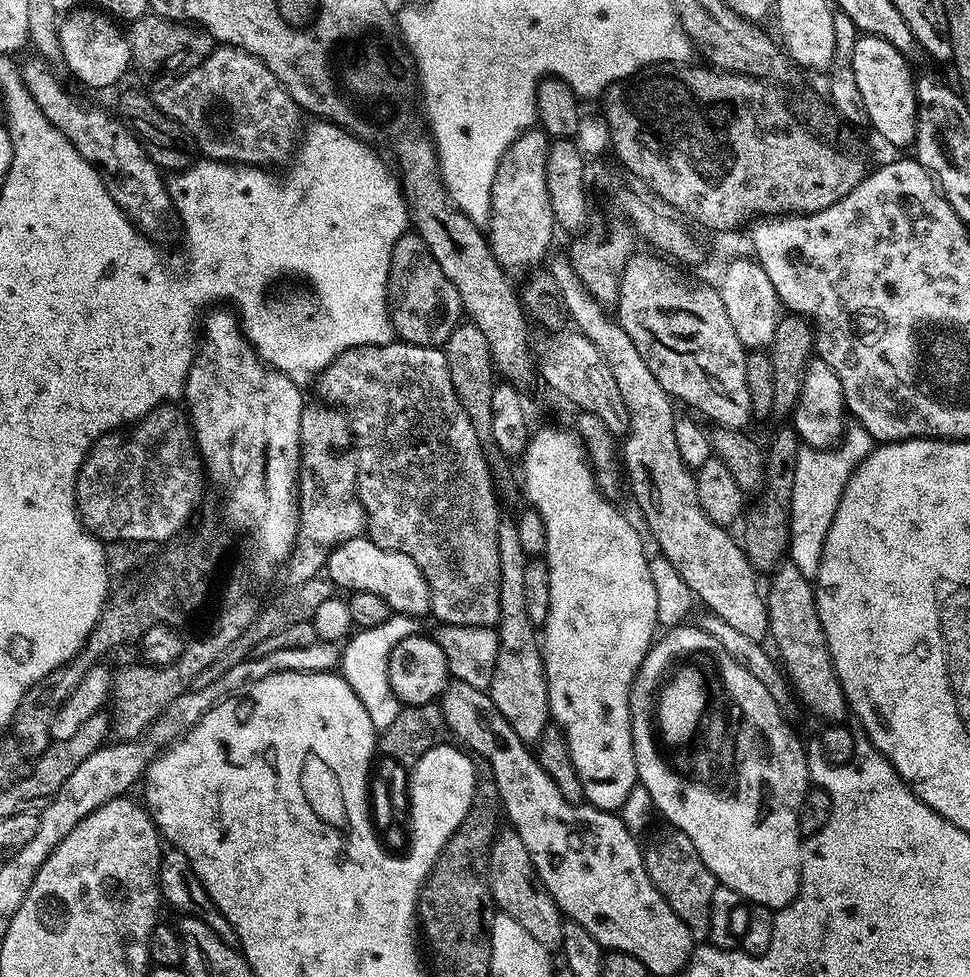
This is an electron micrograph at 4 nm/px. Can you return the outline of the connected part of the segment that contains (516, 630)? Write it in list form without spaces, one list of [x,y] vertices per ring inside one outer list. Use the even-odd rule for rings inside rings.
[[[508,514],[501,515],[498,522],[498,558],[500,559],[500,623],[498,635],[498,658],[492,675],[490,695],[494,706],[510,722],[510,730],[518,734],[524,744],[535,745],[542,730],[550,722],[548,711],[548,679],[544,677],[542,644],[537,629],[526,614],[524,576],[530,558],[522,550],[519,526]]]

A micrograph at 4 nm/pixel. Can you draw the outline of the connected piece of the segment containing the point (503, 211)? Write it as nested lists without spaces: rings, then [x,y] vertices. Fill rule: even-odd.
[[[525,129],[498,162],[492,187],[492,222],[486,235],[492,253],[505,269],[513,270],[519,264],[528,263],[534,266],[543,261],[544,251],[552,242],[552,231],[557,231],[546,184],[547,158],[551,145],[551,139],[544,130]]]

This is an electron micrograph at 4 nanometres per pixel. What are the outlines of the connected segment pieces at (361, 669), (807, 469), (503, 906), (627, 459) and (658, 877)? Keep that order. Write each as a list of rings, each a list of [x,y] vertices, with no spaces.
[[[394,614],[386,618],[386,622],[382,622],[379,626],[353,631],[340,653],[339,675],[344,677],[350,690],[358,694],[358,702],[366,706],[366,714],[370,714],[370,722],[377,730],[390,726],[390,722],[394,722],[394,718],[398,718],[400,713],[402,707],[400,699],[390,686],[390,674],[388,673],[390,654],[398,646],[398,642],[417,635],[416,624],[418,624],[417,617]]]
[[[852,426],[845,431],[842,443],[834,448],[810,448],[802,446],[798,450],[798,462],[794,470],[794,482],[792,483],[792,499],[788,509],[788,541],[787,555],[790,563],[798,566],[803,576],[814,578],[822,566],[822,550],[826,542],[826,534],[830,530],[830,522],[834,522],[834,514],[838,510],[838,502],[846,490],[846,482],[850,482],[852,471],[862,463],[874,447],[871,434],[859,426]]]
[[[511,826],[501,827],[492,839],[492,847],[488,849],[486,879],[491,903],[499,911],[514,918],[514,922],[518,922],[518,926],[522,926],[522,930],[526,930],[526,934],[530,934],[530,938],[534,938],[540,944],[559,945],[564,924],[562,913],[556,907],[550,893],[544,889],[526,846],[522,846],[522,838],[518,838]]]
[[[567,255],[556,256],[547,261],[548,273],[558,282],[558,290],[562,294],[564,311],[574,323],[575,331],[580,332],[598,348],[598,353],[610,368],[610,373],[617,379],[619,393],[625,410],[628,412],[628,426],[622,440],[623,471],[626,473],[627,483],[630,485],[630,496],[636,499],[640,512],[644,515],[644,524],[650,535],[656,539],[659,555],[664,556],[674,566],[674,570],[681,575],[682,581],[692,591],[693,597],[700,600],[707,611],[713,612],[722,622],[727,622],[733,630],[746,634],[746,638],[763,641],[768,636],[768,606],[762,595],[762,588],[756,585],[758,573],[748,560],[743,547],[731,536],[727,527],[715,524],[702,510],[698,502],[698,490],[693,469],[682,462],[682,454],[678,454],[678,442],[674,442],[674,426],[677,413],[672,412],[674,401],[666,390],[654,378],[650,366],[638,354],[638,346],[630,342],[630,334],[620,325],[615,315],[608,316],[609,309],[600,301],[593,298],[590,290],[578,278],[571,259]]]
[[[663,826],[643,845],[644,865],[650,882],[666,898],[670,910],[686,922],[686,930],[690,930],[693,941],[704,942],[709,939],[711,924],[711,899],[718,885],[716,875],[702,862],[698,850],[694,850],[694,842],[686,838],[678,829]]]

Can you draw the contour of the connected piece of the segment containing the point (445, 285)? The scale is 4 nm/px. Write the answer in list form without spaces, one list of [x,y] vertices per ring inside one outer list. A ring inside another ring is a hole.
[[[412,230],[405,232],[402,238],[398,238],[398,242],[394,242],[394,250],[390,254],[388,312],[392,315],[393,333],[403,343],[426,346],[427,348],[443,346],[450,338],[452,331],[456,329],[456,325],[461,323],[462,320],[460,295],[454,286],[454,282],[450,282],[450,278],[446,278],[446,274],[442,274],[442,266],[438,266],[434,254],[430,254],[426,242],[422,242],[422,238]]]

